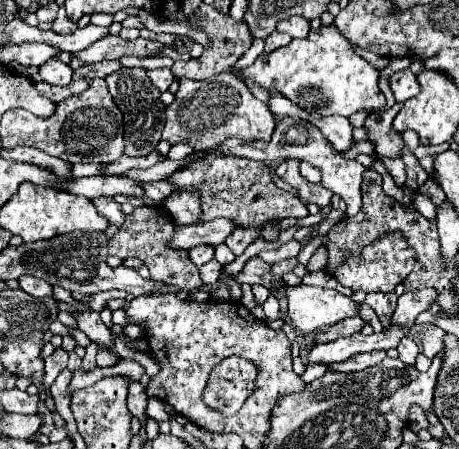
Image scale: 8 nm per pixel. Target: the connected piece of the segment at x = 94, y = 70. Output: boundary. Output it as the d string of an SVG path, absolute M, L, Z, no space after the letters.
M104 61L104 63L94 63L94 65L82 65L80 69L74 71L74 79L84 79L84 77L108 77L110 73L118 71L122 65L120 61Z

